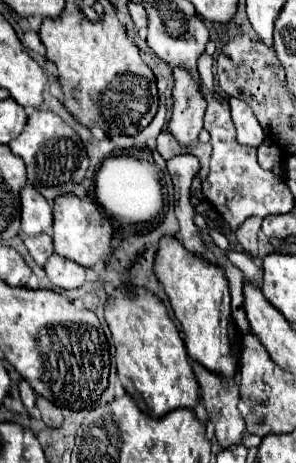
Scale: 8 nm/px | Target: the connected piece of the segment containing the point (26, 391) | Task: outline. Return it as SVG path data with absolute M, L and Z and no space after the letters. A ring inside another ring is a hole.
M23 378L19 380L19 394L21 394L21 400L23 400L27 410L35 408L35 392L33 392L33 388Z

